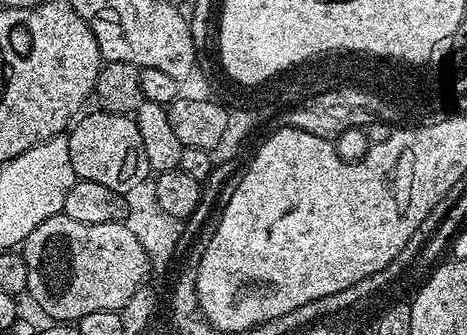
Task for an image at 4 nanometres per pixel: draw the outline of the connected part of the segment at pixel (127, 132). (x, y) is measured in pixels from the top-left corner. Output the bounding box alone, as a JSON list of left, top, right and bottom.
[67,109,151,196]

